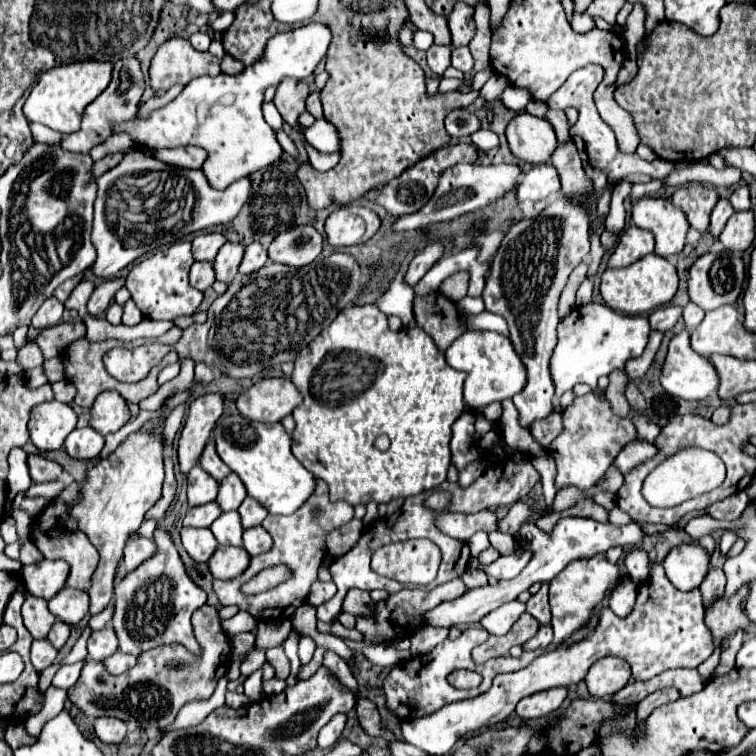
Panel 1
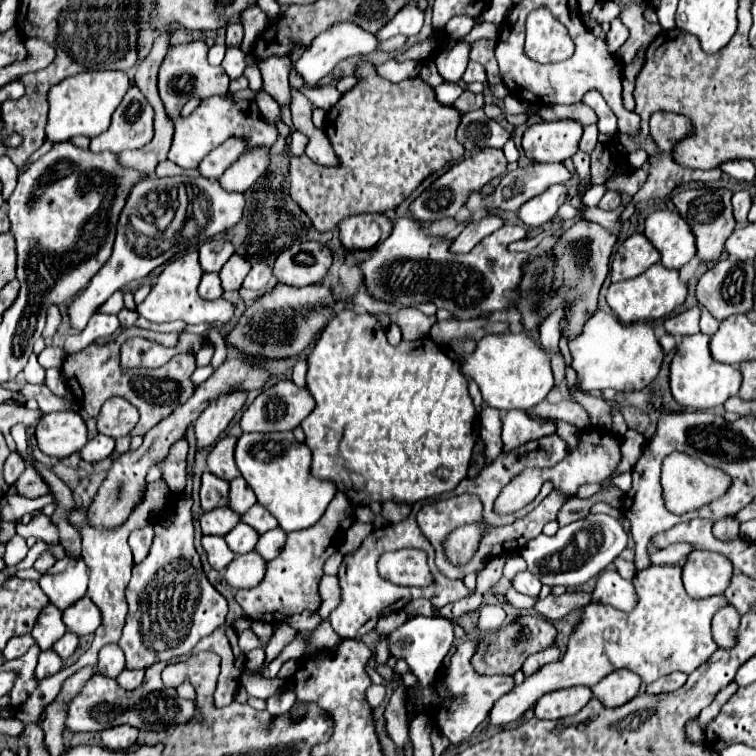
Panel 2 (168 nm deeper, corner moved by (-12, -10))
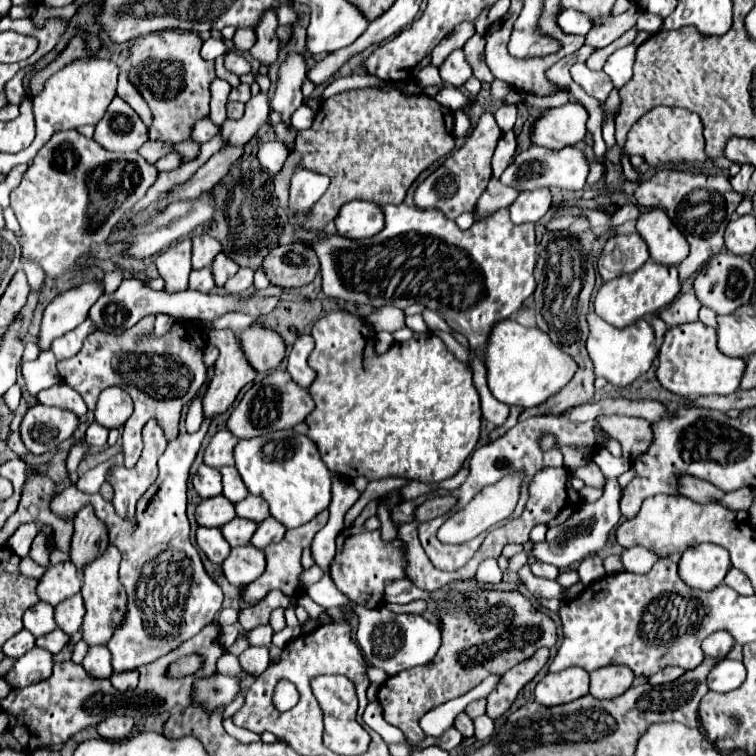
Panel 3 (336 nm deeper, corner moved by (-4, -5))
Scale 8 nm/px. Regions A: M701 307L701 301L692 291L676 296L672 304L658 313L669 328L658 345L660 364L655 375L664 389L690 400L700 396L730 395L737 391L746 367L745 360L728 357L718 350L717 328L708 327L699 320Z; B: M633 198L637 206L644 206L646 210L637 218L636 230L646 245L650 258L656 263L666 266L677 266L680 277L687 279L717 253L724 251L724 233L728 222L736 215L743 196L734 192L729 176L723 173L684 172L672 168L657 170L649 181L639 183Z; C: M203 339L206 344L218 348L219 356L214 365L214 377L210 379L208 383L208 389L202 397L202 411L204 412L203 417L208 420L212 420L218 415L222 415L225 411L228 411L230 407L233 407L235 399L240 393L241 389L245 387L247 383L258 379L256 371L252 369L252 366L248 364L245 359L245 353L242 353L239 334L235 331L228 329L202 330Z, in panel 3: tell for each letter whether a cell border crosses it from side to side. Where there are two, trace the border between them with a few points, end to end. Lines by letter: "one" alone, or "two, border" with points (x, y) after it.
A: two, border (699, 320), (684, 322), (669, 328)
B: two, border (646, 209), (661, 208), (685, 236), (688, 244), (688, 254), (677, 266)
C: one

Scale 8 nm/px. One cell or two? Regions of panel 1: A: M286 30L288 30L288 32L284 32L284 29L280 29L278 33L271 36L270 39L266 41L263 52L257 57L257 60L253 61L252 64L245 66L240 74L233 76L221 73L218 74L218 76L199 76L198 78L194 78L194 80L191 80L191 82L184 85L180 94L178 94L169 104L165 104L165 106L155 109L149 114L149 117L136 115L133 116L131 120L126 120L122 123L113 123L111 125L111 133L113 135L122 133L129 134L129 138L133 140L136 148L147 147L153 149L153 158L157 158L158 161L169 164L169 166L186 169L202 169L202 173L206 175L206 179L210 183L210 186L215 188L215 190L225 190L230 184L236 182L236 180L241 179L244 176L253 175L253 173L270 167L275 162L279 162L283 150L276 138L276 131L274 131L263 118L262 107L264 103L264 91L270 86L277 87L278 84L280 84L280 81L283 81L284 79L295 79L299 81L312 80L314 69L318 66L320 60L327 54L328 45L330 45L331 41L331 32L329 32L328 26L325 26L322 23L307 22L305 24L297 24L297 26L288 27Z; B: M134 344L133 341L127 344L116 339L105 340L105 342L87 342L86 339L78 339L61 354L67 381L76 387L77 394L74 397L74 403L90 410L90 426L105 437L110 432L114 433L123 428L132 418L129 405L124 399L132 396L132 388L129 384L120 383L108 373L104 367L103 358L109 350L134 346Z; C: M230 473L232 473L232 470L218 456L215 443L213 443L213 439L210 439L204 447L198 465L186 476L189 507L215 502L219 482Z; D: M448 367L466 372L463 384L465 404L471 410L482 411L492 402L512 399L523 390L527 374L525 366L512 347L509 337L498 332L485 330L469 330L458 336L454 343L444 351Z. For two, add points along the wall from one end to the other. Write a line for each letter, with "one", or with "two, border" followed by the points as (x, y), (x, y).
A: two, border (153, 149), (190, 144), (198, 145), (206, 152), (206, 158), (201, 164), (201, 168)
B: two, border (123, 398), (114, 389), (106, 389), (93, 400), (90, 409)
C: two, border (198, 465), (208, 474), (218, 482)
D: one

